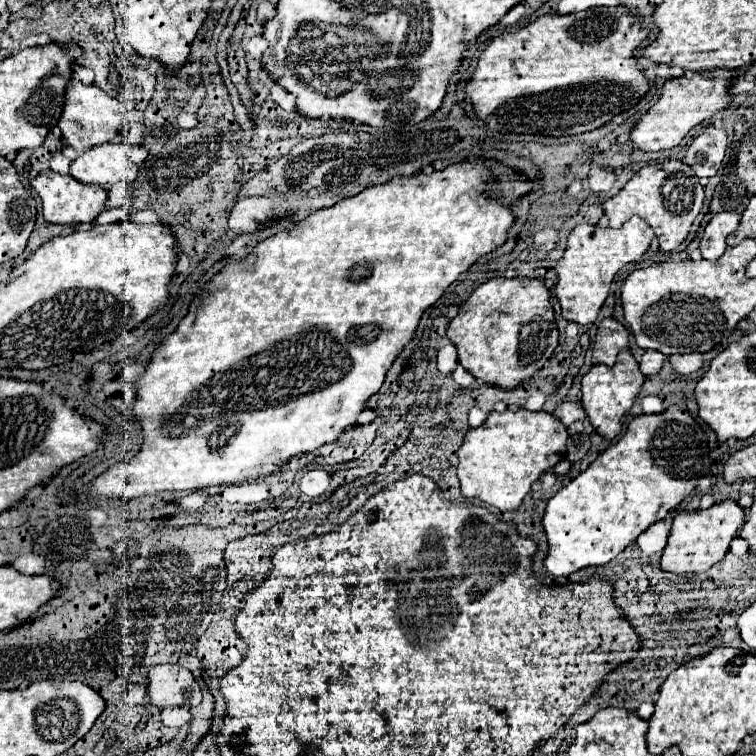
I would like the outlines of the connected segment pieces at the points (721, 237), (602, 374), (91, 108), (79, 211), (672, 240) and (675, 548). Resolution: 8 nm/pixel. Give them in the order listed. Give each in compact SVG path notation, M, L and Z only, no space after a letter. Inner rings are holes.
M719 213L719 215L715 215L707 223L703 239L701 239L703 259L709 259L709 261L719 259L727 249L725 239L733 231L737 231L737 227L739 227L739 215L737 213Z
M629 349L621 351L617 357L617 363L613 367L607 365L593 365L587 375L581 381L581 391L583 391L583 409L591 421L591 425L595 427L595 431L607 439L615 439L621 429L623 423L621 419L629 413L629 409L633 407L635 397L641 391L641 385L645 381L645 375L639 371L639 363L635 361L635 357L631 355Z
M71 79L67 83L63 113L59 117L59 127L63 131L63 139L67 147L75 151L85 151L93 145L111 141L117 135L119 127L123 125L123 119L125 119L125 107L115 97L107 95L95 85L83 85L77 79Z
M43 171L39 173L33 181L31 187L39 193L41 203L43 203L43 217L47 223L57 223L57 225L73 225L73 223L93 223L95 217L103 211L105 201L107 201L107 191L103 187L93 187L93 185L83 185L77 183L71 175L59 175L53 171Z
M665 161L643 167L615 197L607 199L603 207L611 227L621 227L633 215L639 215L649 223L649 227L653 227L661 251L675 251L689 235L703 201L705 193L699 177L693 175L693 171L681 161Z
M723 501L703 511L677 513L671 525L669 543L661 557L661 569L669 573L703 573L719 563L729 551L729 543L745 523L745 511L735 501Z

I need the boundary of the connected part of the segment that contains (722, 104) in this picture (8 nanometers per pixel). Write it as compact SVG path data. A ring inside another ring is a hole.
M721 69L717 73L717 77L707 75L707 73L693 73L689 77L689 81L687 81L687 77L667 81L663 87L661 99L649 109L647 115L641 117L641 121L633 129L631 141L641 151L663 151L663 149L677 147L693 127L697 127L705 119L713 117L715 113L719 113L731 105L733 77L735 77L735 71Z

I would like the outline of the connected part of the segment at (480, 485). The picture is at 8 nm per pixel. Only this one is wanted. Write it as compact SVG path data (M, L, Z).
M517 409L517 411L491 411L485 423L477 429L471 429L465 435L465 443L459 447L457 457L457 475L461 481L461 493L467 499L481 499L501 511L513 511L521 505L523 497L531 491L531 485L549 469L553 469L561 459L565 459L567 451L567 427L551 413L539 411L527 411L527 409Z

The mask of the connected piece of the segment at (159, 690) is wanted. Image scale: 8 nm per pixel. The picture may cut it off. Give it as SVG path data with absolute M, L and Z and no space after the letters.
M155 665L149 671L149 697L159 709L197 705L201 703L201 689L193 673L181 665Z

